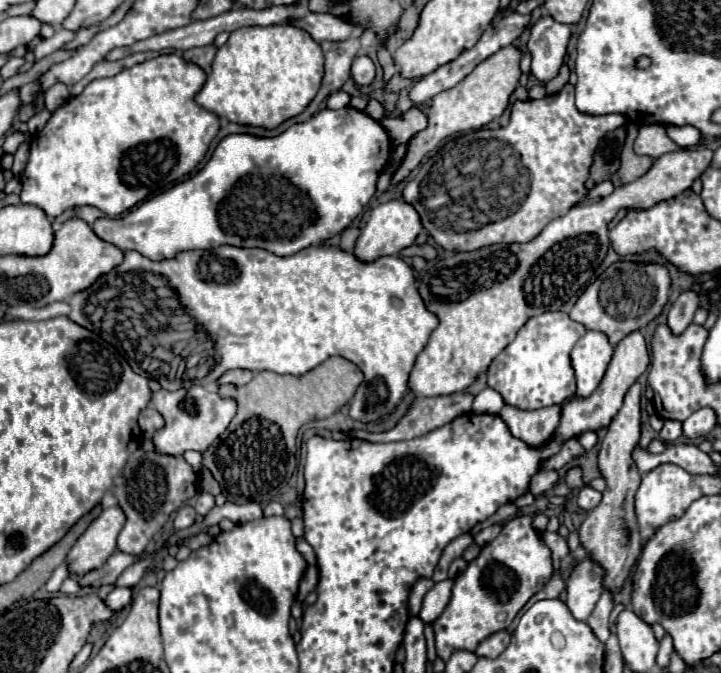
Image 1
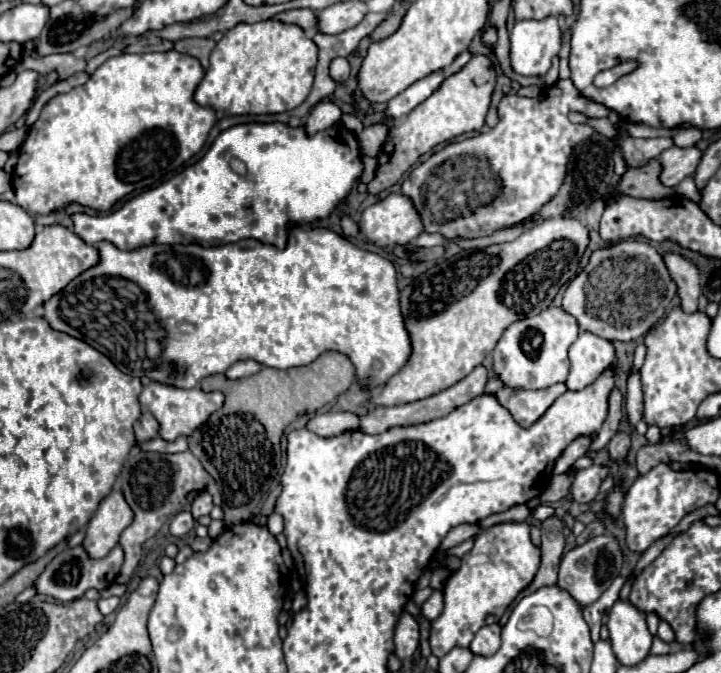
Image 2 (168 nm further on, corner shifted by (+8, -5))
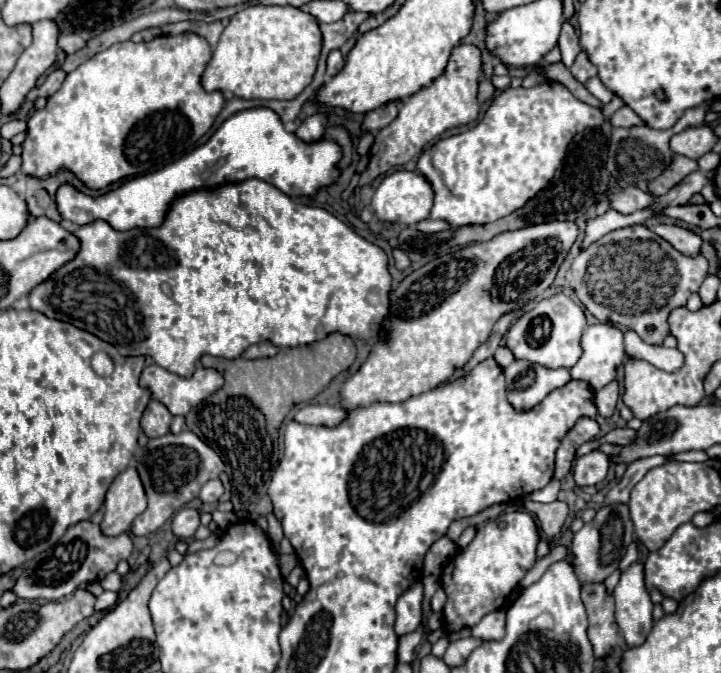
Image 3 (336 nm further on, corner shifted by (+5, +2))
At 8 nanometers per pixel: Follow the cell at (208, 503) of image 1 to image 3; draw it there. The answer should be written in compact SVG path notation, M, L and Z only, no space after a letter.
M212 479L212 481L208 481L208 483L202 487L200 499L202 499L204 503L216 503L222 493L224 493L224 487L222 487L220 479Z

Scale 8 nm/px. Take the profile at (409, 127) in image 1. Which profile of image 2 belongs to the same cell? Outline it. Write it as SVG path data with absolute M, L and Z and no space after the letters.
M379 122L379 124L373 124L373 126L365 128L357 136L361 140L361 152L367 154L367 156L377 156L381 146L387 140L387 134L389 134L389 126L385 122Z

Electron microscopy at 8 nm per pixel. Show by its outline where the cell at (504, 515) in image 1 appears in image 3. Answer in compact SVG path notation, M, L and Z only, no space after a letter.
M524 499L524 509L538 517L542 529L548 533L548 537L556 537L564 525L564 519L568 515L568 505L562 501L552 503L536 503L530 499Z

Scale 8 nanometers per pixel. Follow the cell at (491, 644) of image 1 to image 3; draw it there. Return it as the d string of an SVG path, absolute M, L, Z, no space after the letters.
M502 609L492 611L472 627L472 635L482 641L492 641L492 639L498 641L504 637L504 623L506 623L506 613Z

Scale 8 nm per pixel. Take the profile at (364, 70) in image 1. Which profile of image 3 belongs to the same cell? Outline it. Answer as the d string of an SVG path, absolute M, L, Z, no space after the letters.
M336 49L336 51L332 51L332 53L328 55L328 61L326 61L326 79L334 77L342 67L344 67L344 57L342 57L340 51Z

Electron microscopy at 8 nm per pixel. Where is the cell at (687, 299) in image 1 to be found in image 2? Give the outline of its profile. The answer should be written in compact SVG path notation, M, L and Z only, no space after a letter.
M667 254L665 256L665 264L667 270L677 286L677 296L679 296L679 306L683 312L697 312L697 300L701 296L701 286L699 286L699 272L697 268L675 254Z

